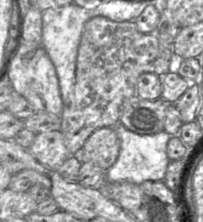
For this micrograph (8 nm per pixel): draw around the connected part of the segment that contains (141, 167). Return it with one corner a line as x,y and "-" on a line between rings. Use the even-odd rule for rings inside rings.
120,122
113,127
120,140
120,152
116,162
105,171
105,181
142,183
145,181
163,181
170,159
167,144
172,135
165,131
156,134
138,134
130,131

